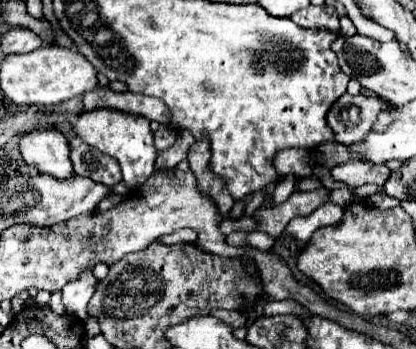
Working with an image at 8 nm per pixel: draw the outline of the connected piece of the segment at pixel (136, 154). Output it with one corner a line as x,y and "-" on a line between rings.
103,107
103,109
93,109
93,111
81,113
75,127
73,127
73,131
87,145
97,147
99,151
115,157
119,161
119,165
121,165
125,185
129,189
137,189
155,171
157,151
155,151
155,145
153,145
153,131
151,131
149,123
151,121
147,117
129,115
129,113
121,113
121,111

